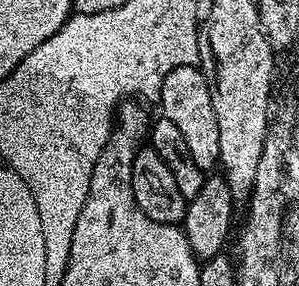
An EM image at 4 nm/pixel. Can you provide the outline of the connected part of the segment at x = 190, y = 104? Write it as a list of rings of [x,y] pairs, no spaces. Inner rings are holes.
[[[198,66],[174,67],[163,78],[157,103],[158,106],[163,106],[162,118],[173,121],[173,125],[177,125],[178,131],[181,132],[181,137],[185,137],[185,145],[193,157],[193,162],[204,173],[210,172],[219,162],[221,140],[217,129],[217,113],[213,113],[213,97],[211,86],[207,84],[207,76]]]

